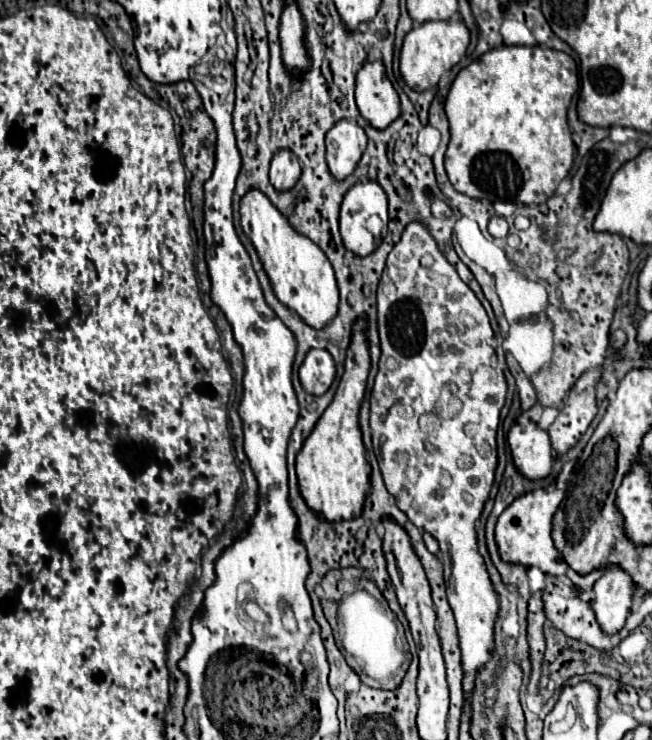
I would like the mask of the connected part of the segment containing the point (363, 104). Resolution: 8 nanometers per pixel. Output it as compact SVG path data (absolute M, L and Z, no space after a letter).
M366 60L366 64L358 70L358 76L356 76L356 104L360 108L360 114L374 128L386 128L400 114L400 100L398 100L398 94L396 94L392 82L386 76L386 68L384 68L382 60Z

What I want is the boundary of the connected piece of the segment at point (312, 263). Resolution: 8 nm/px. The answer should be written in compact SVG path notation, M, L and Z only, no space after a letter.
M250 190L240 204L242 230L252 240L262 266L270 278L276 298L296 312L308 326L322 330L338 314L340 292L326 254L306 236L298 234L280 210L258 190Z

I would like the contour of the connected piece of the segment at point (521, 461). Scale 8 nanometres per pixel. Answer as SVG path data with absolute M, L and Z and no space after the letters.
M520 418L508 432L508 444L516 468L526 478L546 478L552 468L550 434L534 420Z

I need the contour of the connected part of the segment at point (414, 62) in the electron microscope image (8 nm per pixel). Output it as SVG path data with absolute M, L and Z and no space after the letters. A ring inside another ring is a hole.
M456 14L450 20L424 22L420 28L410 30L404 38L402 52L400 52L402 78L406 80L406 84L412 90L424 92L424 90L436 86L440 76L460 62L460 58L466 54L468 46L470 46L470 32L468 32L466 24L462 22L460 14Z

